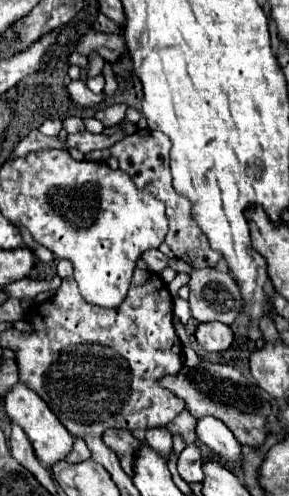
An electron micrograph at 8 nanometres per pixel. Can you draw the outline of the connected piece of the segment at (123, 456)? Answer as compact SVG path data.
M108 428L102 434L102 440L110 450L116 452L122 470L132 476L132 454L140 446L140 442L128 430L116 430L116 428Z

